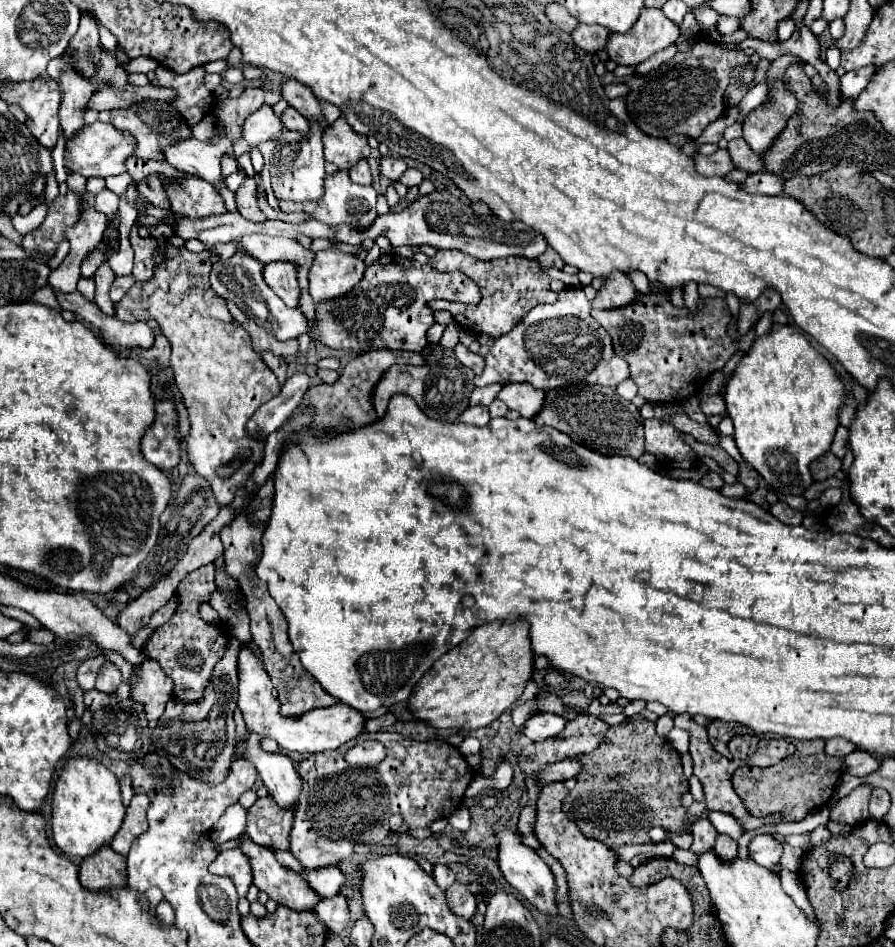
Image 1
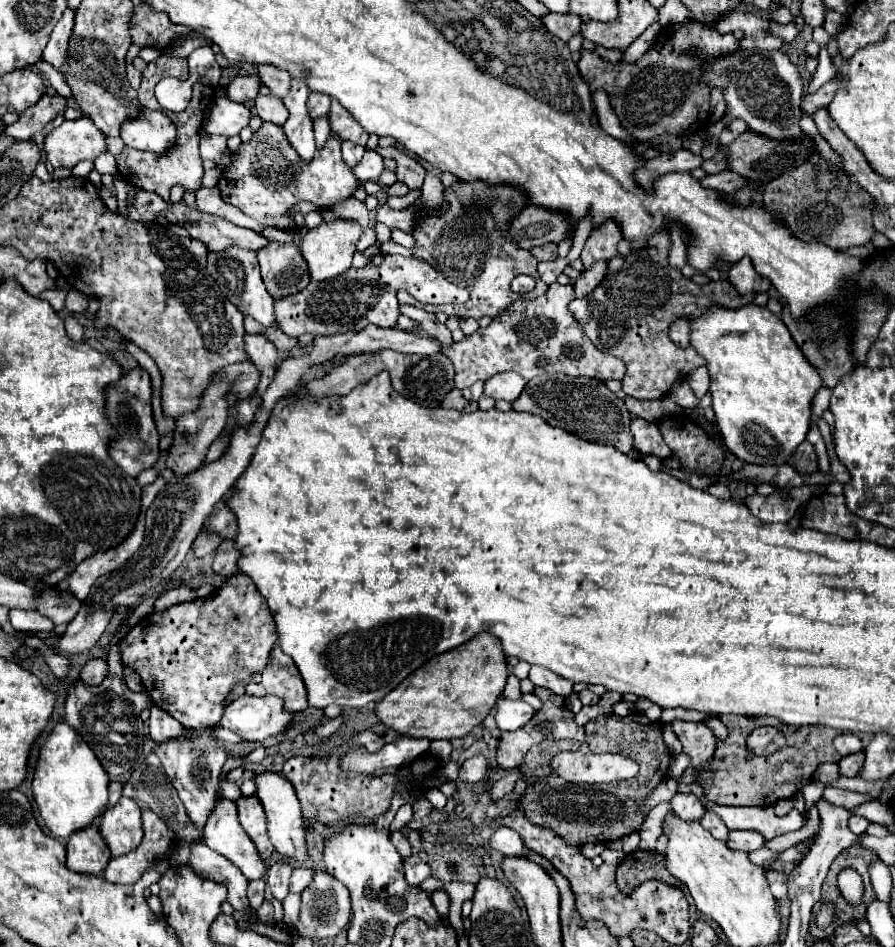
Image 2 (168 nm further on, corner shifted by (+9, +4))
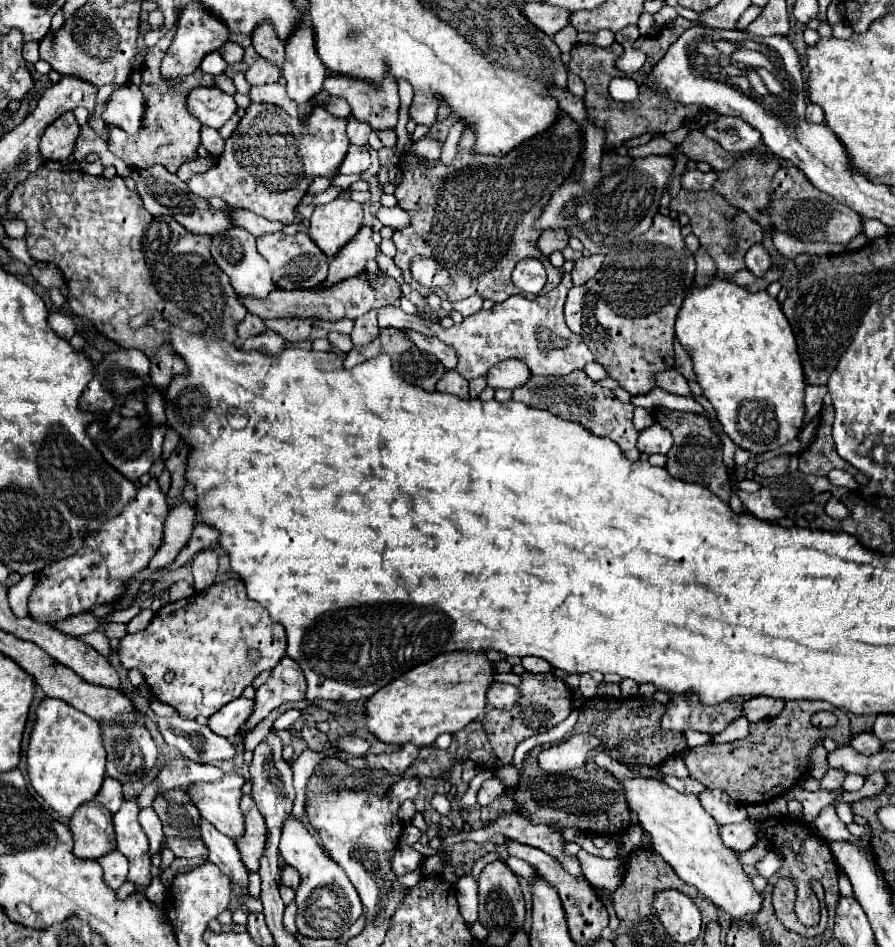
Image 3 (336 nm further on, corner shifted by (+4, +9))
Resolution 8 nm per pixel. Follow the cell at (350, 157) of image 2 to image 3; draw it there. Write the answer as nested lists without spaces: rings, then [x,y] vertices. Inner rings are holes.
[[[351,114],[347,116],[347,136],[349,136],[351,144],[365,146],[369,134],[371,134],[371,126],[367,126],[367,122],[355,122],[355,118],[351,118]]]

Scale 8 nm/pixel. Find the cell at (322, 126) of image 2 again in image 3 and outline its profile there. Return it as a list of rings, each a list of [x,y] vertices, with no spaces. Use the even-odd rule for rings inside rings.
[[[333,98],[333,100],[329,100],[327,110],[329,110],[333,116],[339,116],[339,118],[347,118],[349,112],[351,112],[351,108],[347,106],[347,100],[345,100],[345,98]]]

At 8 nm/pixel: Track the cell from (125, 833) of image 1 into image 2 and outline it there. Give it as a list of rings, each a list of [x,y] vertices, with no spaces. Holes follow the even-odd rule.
[[[120,797],[118,805],[110,807],[102,815],[100,835],[104,837],[104,841],[110,847],[114,857],[136,849],[142,841],[138,803],[128,797]]]

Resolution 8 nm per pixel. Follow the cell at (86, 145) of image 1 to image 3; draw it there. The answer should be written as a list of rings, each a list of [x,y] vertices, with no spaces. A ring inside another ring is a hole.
[[[73,112],[61,114],[41,136],[39,152],[45,160],[67,160],[75,148],[79,124]]]

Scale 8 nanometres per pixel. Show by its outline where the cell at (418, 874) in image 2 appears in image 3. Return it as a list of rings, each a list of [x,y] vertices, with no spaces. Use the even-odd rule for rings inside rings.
[[[397,846],[395,848],[395,854],[391,858],[391,868],[395,870],[395,876],[403,876],[407,872],[413,872],[421,866],[421,860],[423,856],[413,850],[411,846]]]

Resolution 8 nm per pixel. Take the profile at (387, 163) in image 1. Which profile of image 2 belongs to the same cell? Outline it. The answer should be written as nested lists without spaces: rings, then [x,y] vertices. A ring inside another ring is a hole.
[[[366,151],[366,155],[362,157],[362,161],[360,161],[356,167],[352,167],[352,173],[354,173],[362,183],[368,181],[368,179],[374,179],[374,181],[376,181],[382,171],[384,171],[384,159],[382,159],[382,155],[376,153],[376,151]]]

